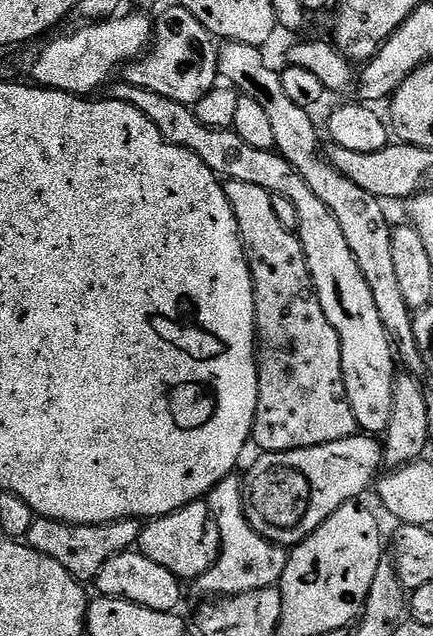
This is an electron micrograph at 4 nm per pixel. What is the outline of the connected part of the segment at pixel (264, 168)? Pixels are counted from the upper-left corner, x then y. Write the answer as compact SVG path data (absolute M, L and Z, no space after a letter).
M126 83L118 84L110 86L110 100L137 107L137 111L141 111L141 115L145 115L145 119L149 119L157 131L161 131L166 141L177 147L185 147L185 151L193 151L193 155L197 155L205 167L213 170L216 177L224 182L257 183L274 196L289 199L289 203L297 207L297 236L303 244L321 311L325 311L325 319L329 319L333 331L337 331L339 336L343 382L349 407L353 407L356 426L367 435L380 435L386 429L388 432L395 416L397 354L391 336L385 331L385 323L381 323L381 315L377 315L373 291L369 291L369 283L365 283L365 275L361 275L361 267L357 267L357 259L353 259L353 251L349 251L349 243L345 243L341 223L333 219L333 211L329 211L329 207L325 207L317 195L313 195L309 183L301 179L298 171L278 151L249 147L249 143L245 143L234 128L205 127L197 119L192 106L165 99L165 95L157 95L157 91L138 89Z

